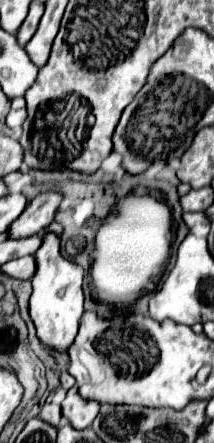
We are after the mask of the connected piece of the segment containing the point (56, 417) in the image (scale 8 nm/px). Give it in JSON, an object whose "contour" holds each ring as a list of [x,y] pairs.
{"contour":[[[44,404],[42,410],[40,410],[40,418],[46,420],[48,424],[52,424],[52,426],[58,426],[58,422],[60,422],[60,418],[62,418],[60,406],[58,406],[58,404]]]}

